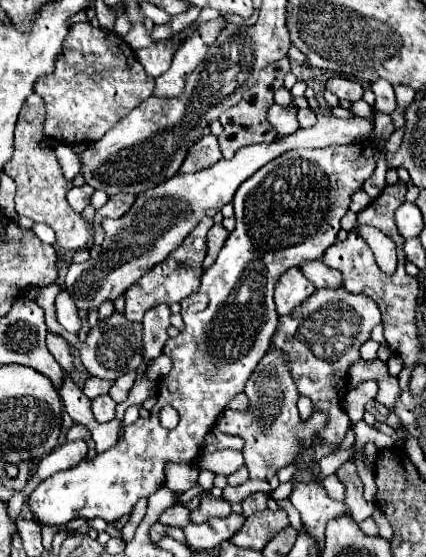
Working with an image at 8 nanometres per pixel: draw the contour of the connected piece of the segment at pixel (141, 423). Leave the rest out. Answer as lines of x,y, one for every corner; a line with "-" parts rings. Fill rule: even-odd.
368,141
358,145
332,145
324,149
294,149
292,153
282,153
276,157
276,161
264,165
256,177
248,177
248,181
236,189
236,197
232,199
236,211
236,229
228,235
212,267
204,271
200,289
180,303
182,319
186,323
184,331
176,339
168,339
164,345
164,353
174,357
176,369
172,373
176,379
170,381
172,373
166,375
166,379
158,385
158,401
152,407
152,417
138,419
136,423
128,425
120,443
116,443
106,453
96,455
92,461
82,461
72,469
48,477
30,493
28,509
32,511
36,523
60,527
78,517
100,517
108,523
114,523
122,515
128,515
140,497
150,497
164,485
164,465
168,461
192,463
198,457
206,433
212,431
212,425
226,409
228,401
244,391
248,377
270,347
270,339
278,327
278,313
274,305
276,281
290,267
322,259
324,251
336,243
340,219
348,211
352,193
358,191
376,169
374,153
376,149
-
166,405
172,405
180,415
176,429
160,427
158,415

